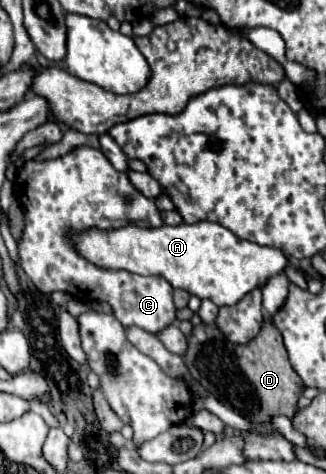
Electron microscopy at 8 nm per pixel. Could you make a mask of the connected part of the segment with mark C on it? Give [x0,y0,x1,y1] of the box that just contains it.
[16,146,176,334]

